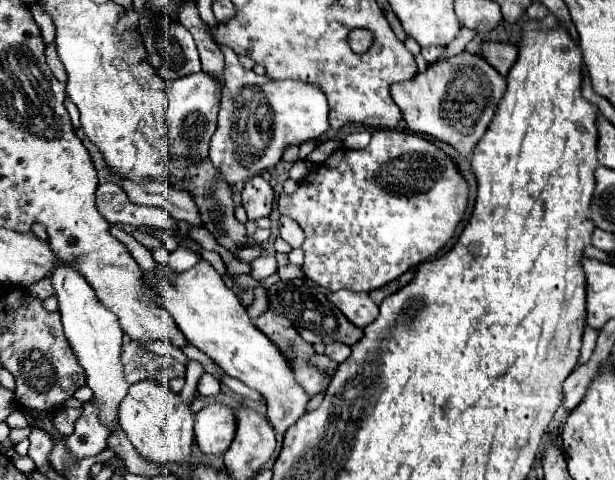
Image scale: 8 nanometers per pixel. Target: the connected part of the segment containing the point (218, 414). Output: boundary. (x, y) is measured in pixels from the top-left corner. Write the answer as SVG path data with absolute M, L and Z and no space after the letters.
M207 405L195 413L195 441L203 453L225 453L235 435L235 415L231 407Z

